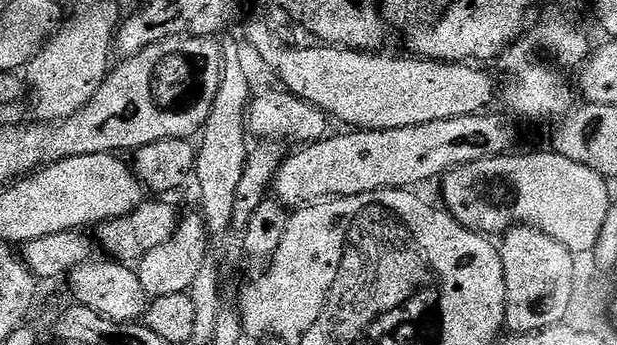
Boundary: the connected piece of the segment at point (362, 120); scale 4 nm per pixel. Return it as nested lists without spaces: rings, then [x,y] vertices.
[[[252,21],[245,27],[244,33],[248,36],[248,41],[252,44],[252,49],[276,72],[276,77],[281,81],[283,88],[289,93],[293,93],[296,97],[300,97],[306,103],[317,105],[318,108],[328,114],[329,118],[345,121],[345,126],[355,127],[360,131],[369,129],[401,129],[402,127],[414,127],[422,123],[434,123],[442,119],[454,119],[455,117],[474,117],[477,116],[492,100],[497,100],[498,85],[492,82],[492,77],[488,73],[483,73],[483,68],[477,67],[472,63],[445,63],[443,61],[430,61],[427,59],[417,59],[412,57],[383,57],[380,51],[357,51],[355,49],[341,49],[339,47],[316,47],[320,49],[284,49],[284,45],[278,38],[272,34],[272,29],[264,21]]]

